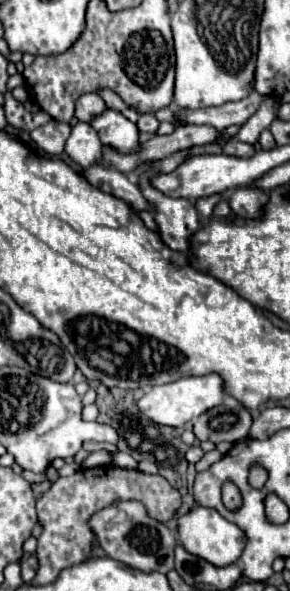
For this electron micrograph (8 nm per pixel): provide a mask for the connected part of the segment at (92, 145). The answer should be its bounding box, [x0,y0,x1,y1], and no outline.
[64,122,104,168]

